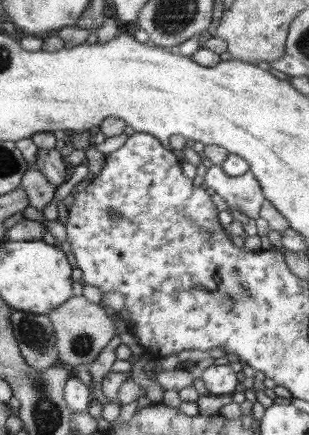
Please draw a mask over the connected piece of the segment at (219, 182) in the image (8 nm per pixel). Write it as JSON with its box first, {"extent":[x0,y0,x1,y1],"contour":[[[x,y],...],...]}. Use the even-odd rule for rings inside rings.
{"extent":[204,165,266,221],"contour":[[[211,165],[205,173],[204,183],[212,193],[220,195],[229,208],[235,207],[255,221],[260,217],[260,209],[266,199],[251,170],[231,177],[220,165]]]}

